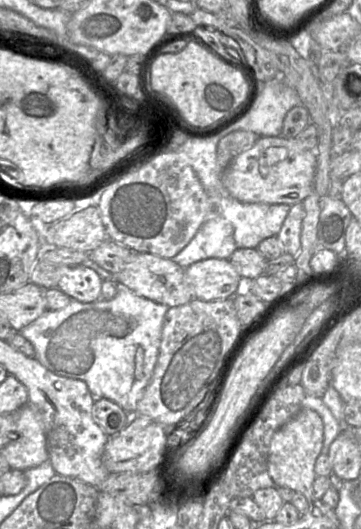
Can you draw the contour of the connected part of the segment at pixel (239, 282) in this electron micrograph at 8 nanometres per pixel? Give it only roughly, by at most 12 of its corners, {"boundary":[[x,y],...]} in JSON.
{"boundary":[[228,259],[200,260],[184,272],[196,299],[243,289]]}

